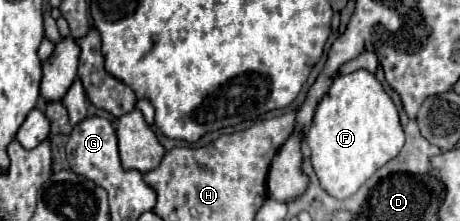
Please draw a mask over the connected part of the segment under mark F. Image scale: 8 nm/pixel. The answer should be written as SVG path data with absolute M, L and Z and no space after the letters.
M358 69L336 77L316 107L312 127L306 133L312 151L312 165L322 189L346 199L354 195L384 163L394 159L404 145L404 131L398 109L374 73Z

